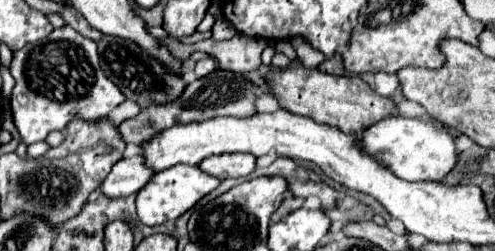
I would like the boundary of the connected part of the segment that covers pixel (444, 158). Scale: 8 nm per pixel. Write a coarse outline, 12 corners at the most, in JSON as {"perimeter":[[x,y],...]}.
{"perimeter":[[384,118],[358,144],[408,182],[438,182],[458,158],[446,130]]}

